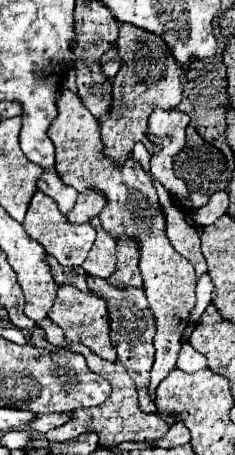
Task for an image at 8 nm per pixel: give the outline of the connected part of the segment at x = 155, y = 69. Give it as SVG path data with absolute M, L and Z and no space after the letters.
M130 23L120 25L120 37L116 41L116 47L122 61L122 69L112 79L114 103L110 117L100 119L100 127L106 151L110 151L114 159L126 159L126 155L132 153L134 143L144 141L150 111L154 107L178 107L178 103L182 101L182 79L186 75L186 69L178 67L166 41Z

